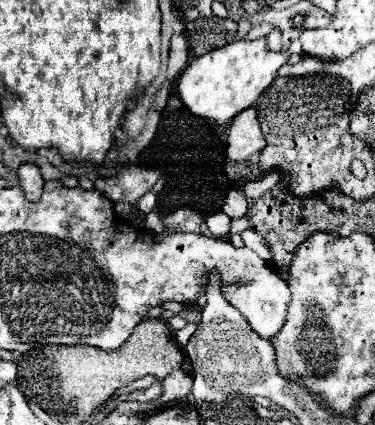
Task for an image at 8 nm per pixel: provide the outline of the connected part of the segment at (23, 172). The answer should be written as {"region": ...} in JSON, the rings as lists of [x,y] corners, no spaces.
{"region":[[[23,163],[17,171],[19,175],[19,187],[23,189],[25,197],[29,201],[39,201],[41,197],[41,189],[43,189],[43,177],[39,173],[39,167],[33,165],[33,163]]]}

